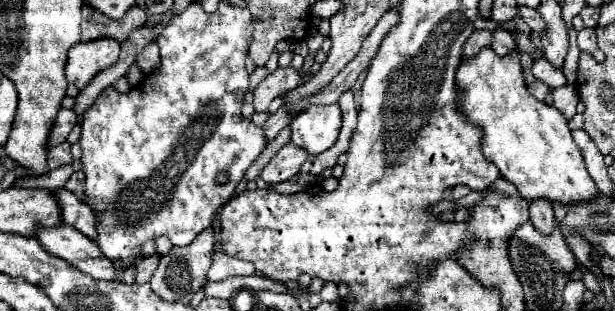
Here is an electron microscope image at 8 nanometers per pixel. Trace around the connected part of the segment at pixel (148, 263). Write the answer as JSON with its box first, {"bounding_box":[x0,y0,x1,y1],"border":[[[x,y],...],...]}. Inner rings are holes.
{"bounding_box":[136,255,160,285],"border":[[[152,255],[152,257],[144,257],[138,261],[138,265],[136,265],[136,283],[138,285],[144,285],[150,281],[150,277],[154,275],[154,271],[158,267],[158,259],[160,259],[160,255]]]}

